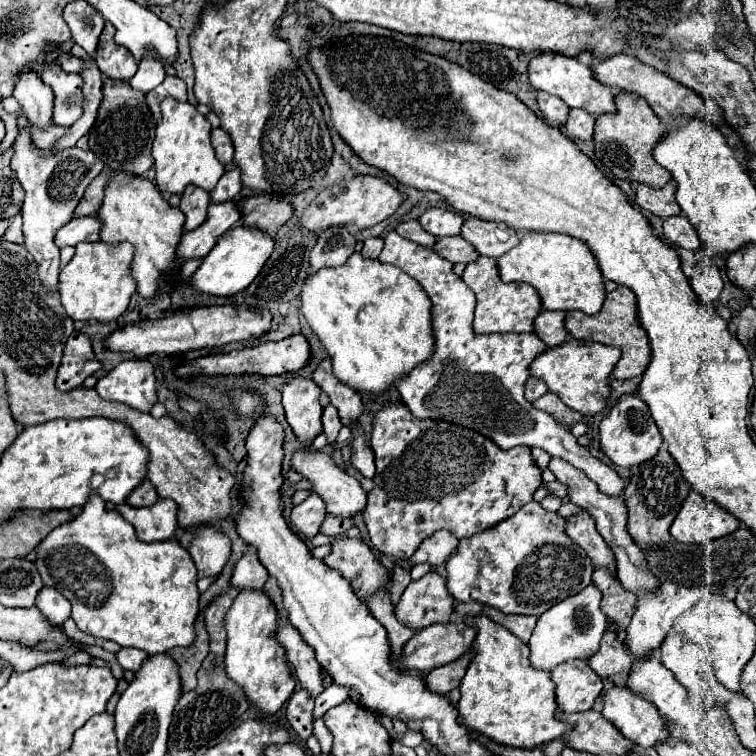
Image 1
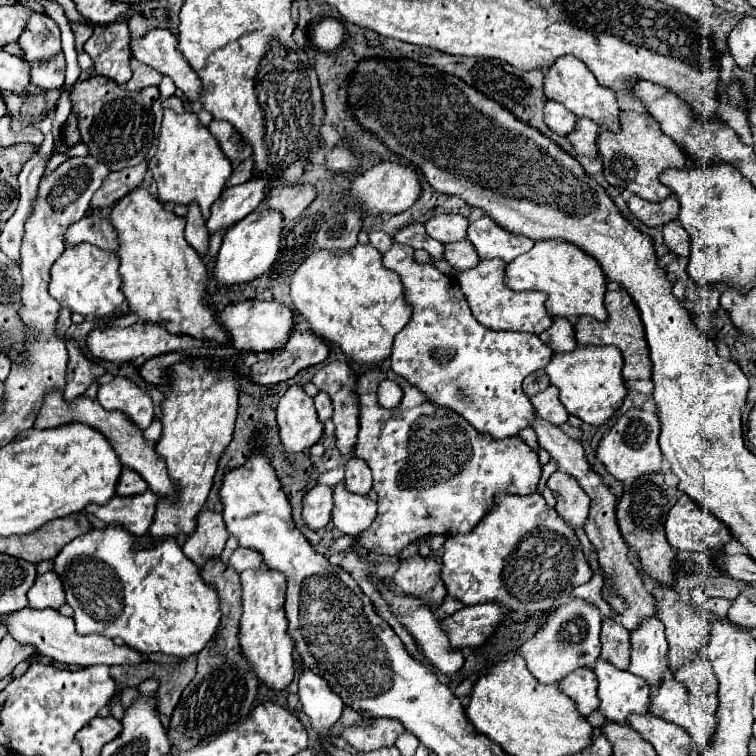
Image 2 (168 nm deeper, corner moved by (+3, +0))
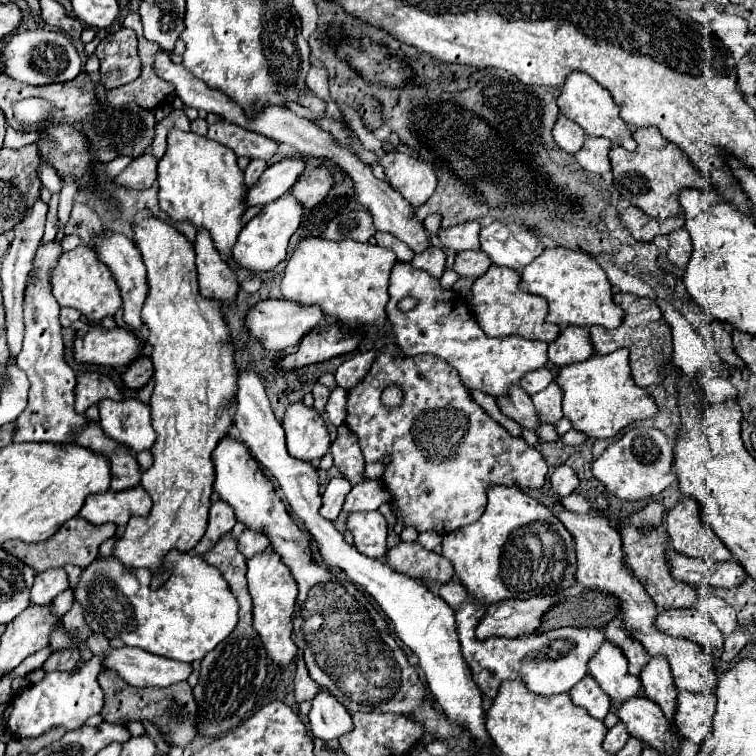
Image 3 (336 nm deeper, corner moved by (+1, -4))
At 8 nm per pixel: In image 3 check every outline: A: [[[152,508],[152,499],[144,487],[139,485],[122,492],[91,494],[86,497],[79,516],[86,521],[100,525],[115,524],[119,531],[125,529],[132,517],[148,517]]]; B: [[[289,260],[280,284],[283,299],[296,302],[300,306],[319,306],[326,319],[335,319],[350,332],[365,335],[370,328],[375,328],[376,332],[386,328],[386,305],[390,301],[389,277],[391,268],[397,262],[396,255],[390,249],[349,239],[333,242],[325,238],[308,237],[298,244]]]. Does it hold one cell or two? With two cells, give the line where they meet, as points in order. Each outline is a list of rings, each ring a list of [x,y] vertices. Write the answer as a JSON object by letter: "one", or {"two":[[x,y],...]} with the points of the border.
{"A":"one","B":"one"}

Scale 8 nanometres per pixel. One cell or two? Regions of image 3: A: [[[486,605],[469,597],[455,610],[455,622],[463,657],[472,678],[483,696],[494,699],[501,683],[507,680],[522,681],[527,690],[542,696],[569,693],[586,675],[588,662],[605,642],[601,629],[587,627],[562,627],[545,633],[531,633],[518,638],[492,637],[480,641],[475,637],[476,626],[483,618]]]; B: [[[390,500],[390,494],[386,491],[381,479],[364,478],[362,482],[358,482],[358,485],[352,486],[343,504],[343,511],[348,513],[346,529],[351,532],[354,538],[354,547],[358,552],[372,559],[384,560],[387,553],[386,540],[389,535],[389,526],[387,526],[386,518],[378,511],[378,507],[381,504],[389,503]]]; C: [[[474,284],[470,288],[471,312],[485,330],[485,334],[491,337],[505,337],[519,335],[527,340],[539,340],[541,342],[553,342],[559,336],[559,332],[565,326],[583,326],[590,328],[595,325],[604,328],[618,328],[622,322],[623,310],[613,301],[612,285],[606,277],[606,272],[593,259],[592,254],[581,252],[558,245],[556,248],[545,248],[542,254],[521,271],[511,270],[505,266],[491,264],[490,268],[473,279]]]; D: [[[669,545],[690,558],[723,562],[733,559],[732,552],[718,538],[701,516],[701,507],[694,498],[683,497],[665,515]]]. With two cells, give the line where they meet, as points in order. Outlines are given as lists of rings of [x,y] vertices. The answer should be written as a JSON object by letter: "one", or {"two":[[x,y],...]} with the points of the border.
{"A":"one","B":{"two":[[377,510],[352,510],[348,513]]},"C":{"two":[[520,273],[521,286],[530,293],[540,295],[546,301],[545,319],[562,327]]},"D":"one"}

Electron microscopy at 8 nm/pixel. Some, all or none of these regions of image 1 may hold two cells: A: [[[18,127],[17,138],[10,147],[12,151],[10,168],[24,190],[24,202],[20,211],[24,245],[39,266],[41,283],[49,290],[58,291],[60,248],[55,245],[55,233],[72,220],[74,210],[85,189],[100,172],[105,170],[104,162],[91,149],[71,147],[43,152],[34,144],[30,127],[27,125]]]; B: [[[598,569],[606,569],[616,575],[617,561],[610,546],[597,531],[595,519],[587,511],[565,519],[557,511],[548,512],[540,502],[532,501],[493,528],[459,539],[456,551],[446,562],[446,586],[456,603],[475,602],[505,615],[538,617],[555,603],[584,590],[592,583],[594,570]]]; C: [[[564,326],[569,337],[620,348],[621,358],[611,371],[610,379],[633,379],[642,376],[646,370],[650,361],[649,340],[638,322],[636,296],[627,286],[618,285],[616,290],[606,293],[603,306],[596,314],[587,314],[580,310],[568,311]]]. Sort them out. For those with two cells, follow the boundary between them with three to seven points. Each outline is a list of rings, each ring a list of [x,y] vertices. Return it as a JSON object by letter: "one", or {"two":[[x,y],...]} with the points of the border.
{"A":"one","B":{"two":[[566,519],[564,531],[584,551],[594,569]]},"C":"one"}

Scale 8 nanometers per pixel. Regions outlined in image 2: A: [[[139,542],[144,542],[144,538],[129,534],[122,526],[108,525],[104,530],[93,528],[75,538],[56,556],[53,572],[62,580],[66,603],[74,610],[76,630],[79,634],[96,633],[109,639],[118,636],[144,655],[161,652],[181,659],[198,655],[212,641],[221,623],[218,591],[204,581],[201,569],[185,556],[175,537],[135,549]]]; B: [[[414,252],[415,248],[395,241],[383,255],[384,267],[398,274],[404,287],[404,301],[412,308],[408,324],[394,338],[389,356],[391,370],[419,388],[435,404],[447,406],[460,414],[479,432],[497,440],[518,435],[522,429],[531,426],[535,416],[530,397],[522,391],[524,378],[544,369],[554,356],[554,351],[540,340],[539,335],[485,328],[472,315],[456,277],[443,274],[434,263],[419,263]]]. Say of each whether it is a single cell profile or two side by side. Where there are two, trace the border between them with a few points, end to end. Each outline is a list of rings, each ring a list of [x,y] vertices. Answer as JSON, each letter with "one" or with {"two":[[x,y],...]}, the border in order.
{"A":"one","B":"one"}

